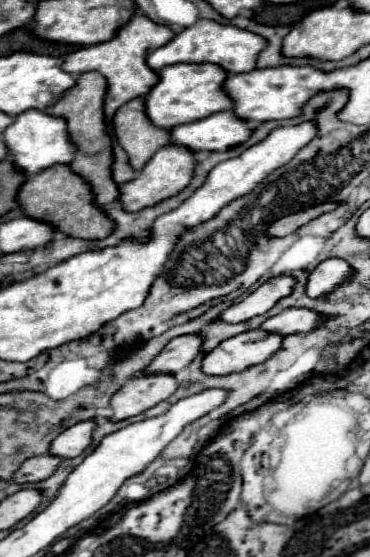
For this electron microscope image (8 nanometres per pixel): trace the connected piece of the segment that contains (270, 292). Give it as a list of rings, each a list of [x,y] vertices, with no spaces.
[[[278,276],[272,278],[268,282],[264,282],[260,288],[256,288],[248,298],[244,298],[238,304],[232,304],[230,308],[222,310],[218,314],[218,320],[228,322],[228,324],[236,324],[236,322],[246,322],[258,314],[268,312],[278,300],[282,300],[284,296],[288,296],[292,292],[294,286],[294,278],[290,276]]]

